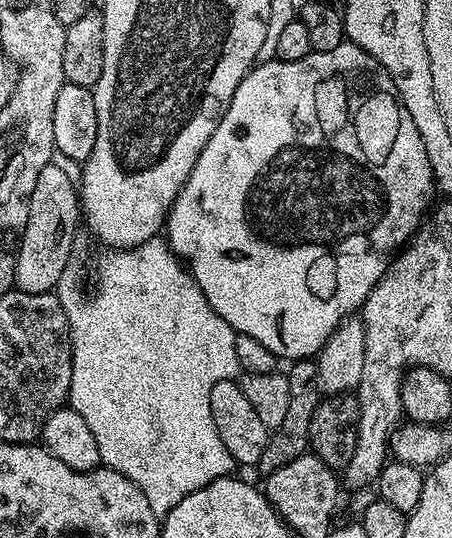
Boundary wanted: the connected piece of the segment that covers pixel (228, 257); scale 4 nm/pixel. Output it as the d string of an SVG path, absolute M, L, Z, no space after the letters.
M346 41L335 45L335 49L327 49L326 51L312 50L307 57L303 57L299 61L287 61L285 63L282 59L276 57L270 58L270 60L270 63L258 62L253 70L248 71L243 77L239 89L235 89L235 97L231 97L231 105L227 109L227 113L223 113L215 133L211 133L207 145L203 145L203 149L199 153L199 161L195 161L195 169L191 169L191 177L187 177L183 189L173 202L173 207L169 210L163 231L167 236L169 247L177 254L178 259L187 264L189 272L193 275L193 280L199 285L199 289L203 289L203 297L207 297L211 309L215 309L215 313L219 313L219 317L223 317L223 321L227 321L227 325L231 325L238 335L255 337L255 341L259 341L259 345L271 349L271 353L275 353L278 360L312 360L323 349L323 345L331 337L331 333L335 333L338 325L354 313L360 312L361 308L365 306L371 289L375 289L377 282L385 276L385 270L393 262L397 252L413 238L414 231L421 226L431 204L434 202L435 184L431 173L431 161L427 161L427 149L423 149L423 137L419 137L419 129L415 129L415 121L411 121L411 113L407 113L407 109L397 98L397 92L393 90L393 82L389 79L389 74L382 69L379 61L375 61L375 57L371 57L359 45Z

